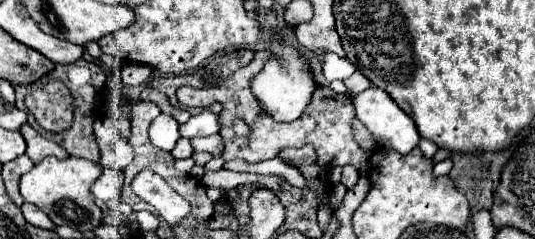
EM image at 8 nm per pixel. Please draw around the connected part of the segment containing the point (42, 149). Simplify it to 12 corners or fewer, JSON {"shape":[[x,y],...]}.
{"shape":[[23,124],[19,132],[27,142],[27,154],[35,164],[55,156],[69,156],[57,142],[43,138]]}

